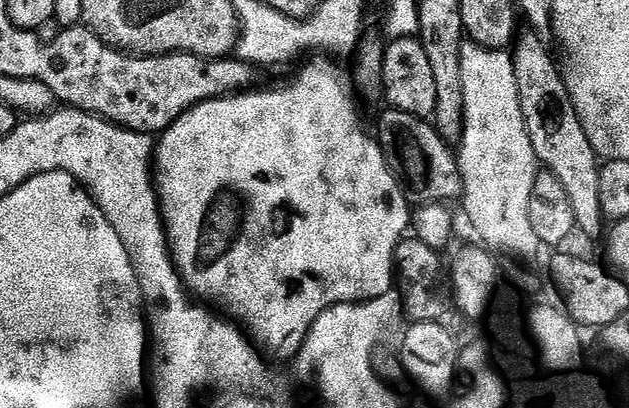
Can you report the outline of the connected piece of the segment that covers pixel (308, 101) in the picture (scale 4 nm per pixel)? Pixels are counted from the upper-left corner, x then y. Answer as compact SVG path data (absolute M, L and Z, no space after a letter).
M313 55L305 63L290 81L274 89L253 87L248 91L238 91L227 97L213 97L210 101L199 103L160 134L155 145L155 188L161 219L165 222L165 236L172 261L185 288L194 298L210 306L218 305L226 309L225 313L240 322L262 346L265 344L271 352L288 359L297 356L305 337L312 331L312 325L333 305L375 300L394 288L397 245L411 229L410 198L389 168L389 160L381 150L380 140L365 134L365 121L357 110L358 98L351 92L350 82L341 78L337 70L338 62L325 55Z

